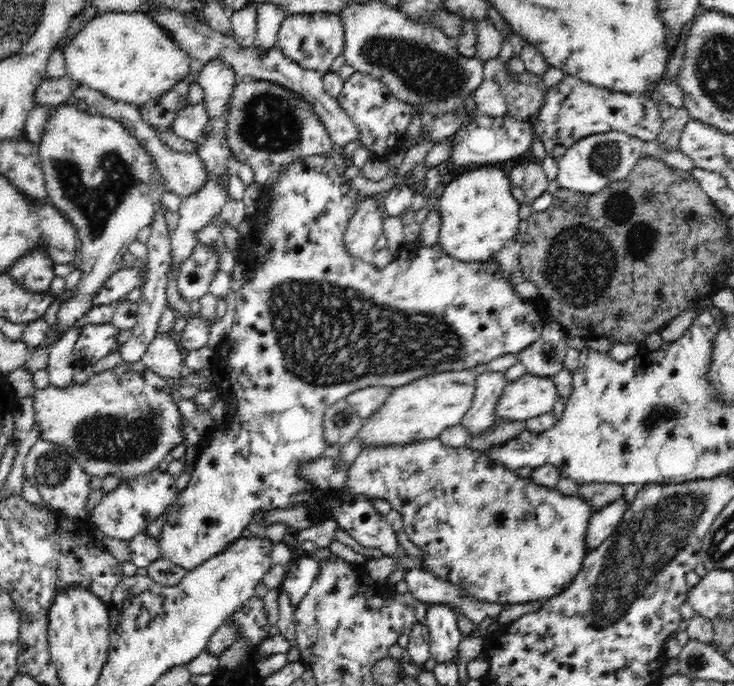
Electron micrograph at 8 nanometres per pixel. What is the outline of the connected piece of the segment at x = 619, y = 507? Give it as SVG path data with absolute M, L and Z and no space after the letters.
M620 498L592 513L585 536L588 551L600 546L616 530L628 507L628 502Z

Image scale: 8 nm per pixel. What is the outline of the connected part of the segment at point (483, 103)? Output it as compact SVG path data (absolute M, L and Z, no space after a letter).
M485 76L480 86L473 92L473 99L480 116L496 118L507 114L504 95L498 83L489 76Z

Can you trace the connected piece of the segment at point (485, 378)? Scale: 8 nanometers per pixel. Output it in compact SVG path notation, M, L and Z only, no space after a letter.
M486 371L477 376L471 408L461 422L470 436L491 430L499 422L495 411L508 384L505 373Z

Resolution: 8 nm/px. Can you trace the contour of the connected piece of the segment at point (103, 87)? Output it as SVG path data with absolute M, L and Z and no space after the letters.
M106 12L102 15L92 14L88 24L77 33L63 49L66 74L80 85L100 91L104 96L142 107L148 100L166 94L192 70L193 61L188 53L170 37L170 33L160 27L146 13L140 12Z

